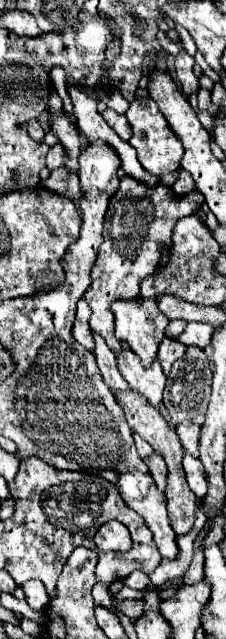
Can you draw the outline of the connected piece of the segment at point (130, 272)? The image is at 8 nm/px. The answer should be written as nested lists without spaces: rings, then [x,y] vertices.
[[[131,177],[121,179],[119,191],[111,197],[109,209],[105,215],[103,243],[99,247],[99,255],[95,267],[91,271],[91,285],[85,291],[85,301],[91,307],[89,327],[99,333],[111,351],[117,355],[119,341],[113,337],[113,311],[111,303],[119,299],[133,299],[139,295],[139,283],[151,275],[161,259],[161,245],[171,243],[171,233],[175,223],[191,215],[195,207],[203,205],[203,195],[199,191],[191,191],[187,195],[175,195],[169,187],[147,187],[137,183]]]

